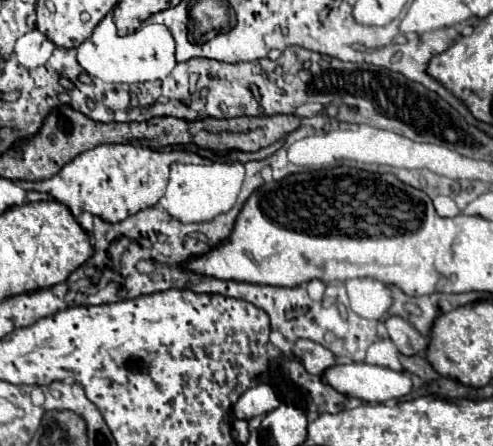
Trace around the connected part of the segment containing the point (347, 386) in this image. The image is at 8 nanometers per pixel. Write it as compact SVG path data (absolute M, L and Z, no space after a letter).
M365 362L335 364L321 374L321 380L323 380L323 384L329 384L331 388L335 388L339 394L343 394L347 398L359 398L369 404L379 404L389 398L403 398L411 392L411 376L409 374L395 372L395 370L383 368L383 366L371 366Z

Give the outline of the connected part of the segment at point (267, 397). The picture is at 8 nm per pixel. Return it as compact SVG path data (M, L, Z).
M265 382L265 384L257 384L253 388L249 388L245 394L241 394L241 398L237 400L237 404L233 406L233 414L235 418L243 418L249 420L253 416L263 416L271 410L275 410L281 404L277 390L273 384Z

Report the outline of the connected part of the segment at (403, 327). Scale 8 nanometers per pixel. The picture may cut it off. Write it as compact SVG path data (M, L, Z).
M389 316L385 320L389 338L393 340L393 344L399 348L401 354L405 356L415 356L417 352L423 352L427 348L427 338L421 336L407 320L403 320L401 316Z

